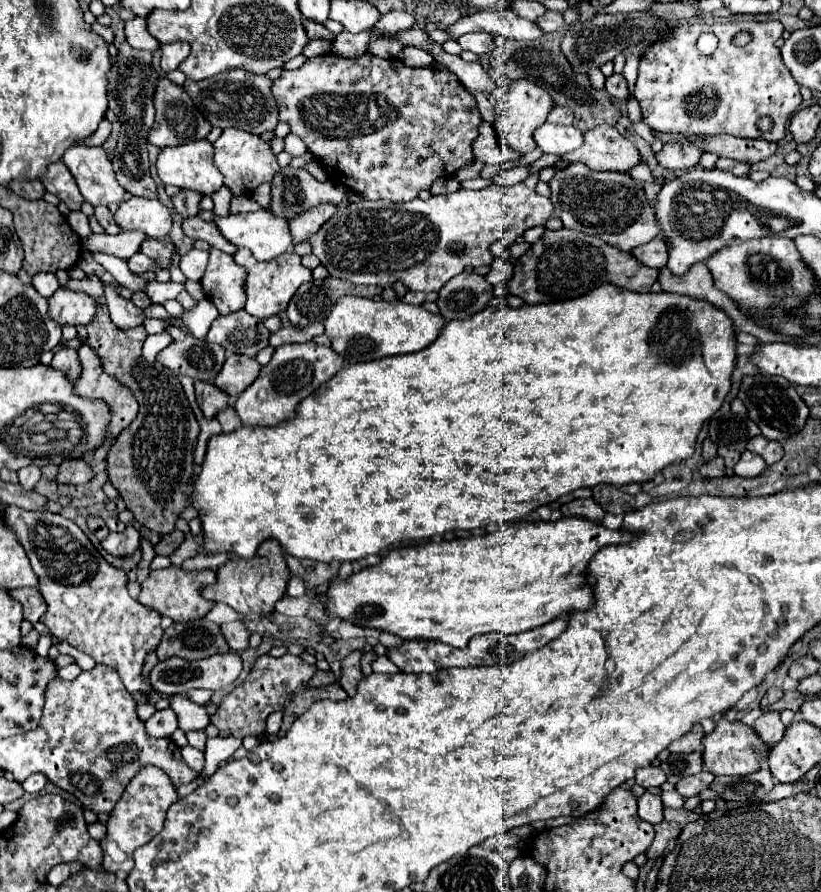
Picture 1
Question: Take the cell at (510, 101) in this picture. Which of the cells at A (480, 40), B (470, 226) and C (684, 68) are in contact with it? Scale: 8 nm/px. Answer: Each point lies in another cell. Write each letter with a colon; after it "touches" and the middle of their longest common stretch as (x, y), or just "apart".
A: apart
B: apart
C: apart

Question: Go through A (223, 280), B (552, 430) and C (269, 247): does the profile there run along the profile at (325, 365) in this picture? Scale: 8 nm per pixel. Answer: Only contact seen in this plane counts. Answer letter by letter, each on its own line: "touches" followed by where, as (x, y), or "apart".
A: apart
B: touches (296, 407)
C: apart

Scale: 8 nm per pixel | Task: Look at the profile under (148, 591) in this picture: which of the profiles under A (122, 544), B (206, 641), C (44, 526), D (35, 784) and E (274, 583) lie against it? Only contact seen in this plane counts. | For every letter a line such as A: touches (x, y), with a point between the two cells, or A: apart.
A: apart
B: touches (189, 620)
C: touches (149, 607)
D: apart
E: touches (205, 586)

